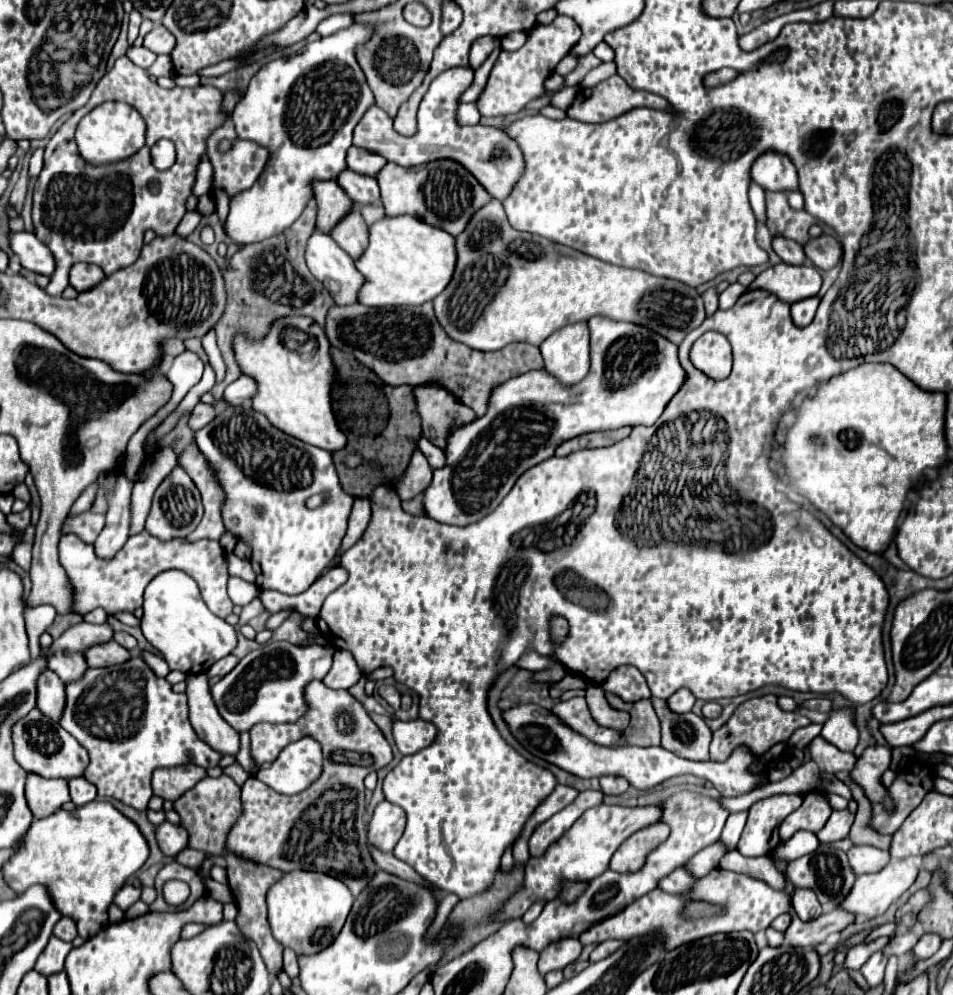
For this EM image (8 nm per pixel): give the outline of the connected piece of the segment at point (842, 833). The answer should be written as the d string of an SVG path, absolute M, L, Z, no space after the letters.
M848 808L834 810L822 830L816 834L820 843L828 844L846 838L849 835L854 818L855 815Z

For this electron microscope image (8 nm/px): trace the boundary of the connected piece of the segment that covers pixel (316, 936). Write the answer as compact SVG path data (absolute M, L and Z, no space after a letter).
M294 870L284 874L268 892L268 922L274 938L296 954L314 954L330 946L352 908L352 894L338 878L322 872Z

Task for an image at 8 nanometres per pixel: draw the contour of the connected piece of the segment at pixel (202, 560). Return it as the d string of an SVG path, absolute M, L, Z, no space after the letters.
M140 532L128 538L126 546L122 546L114 560L98 560L94 556L92 544L82 544L78 536L62 536L58 542L58 556L72 586L74 600L70 610L80 616L88 614L94 608L104 608L108 614L114 614L118 610L134 612L134 608L142 606L142 592L148 586L150 578L158 576L164 570L182 570L192 576L198 582L202 598L212 614L226 618L234 608L232 600L226 594L226 552L222 550L218 540L198 540L192 544L184 540L162 542L148 532Z

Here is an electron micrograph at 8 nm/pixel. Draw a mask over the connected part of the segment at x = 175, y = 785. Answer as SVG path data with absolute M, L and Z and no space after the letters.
M194 764L174 766L174 768L158 768L152 774L154 794L164 800L176 800L190 788L194 788L202 778L206 778L206 770Z

